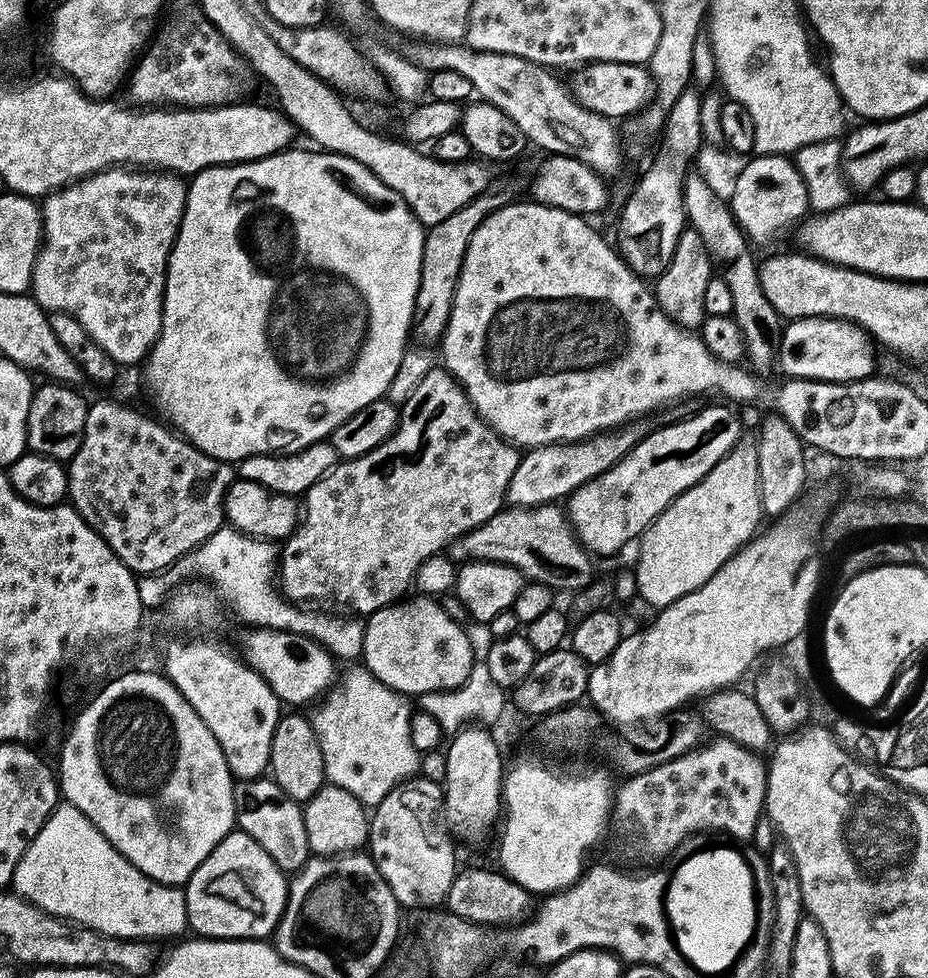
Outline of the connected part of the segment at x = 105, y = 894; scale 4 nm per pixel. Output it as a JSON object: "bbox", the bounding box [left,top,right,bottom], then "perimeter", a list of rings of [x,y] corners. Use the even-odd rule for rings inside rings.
{"bbox":[11,802,188,941],"perimeter":[[[61,802],[56,805],[56,809],[50,814],[50,818],[42,826],[42,830],[38,830],[38,834],[30,842],[30,846],[22,854],[22,858],[18,862],[18,866],[12,875],[11,887],[17,896],[24,897],[34,906],[38,906],[44,912],[50,913],[51,916],[58,916],[62,920],[69,921],[74,924],[83,924],[85,928],[93,928],[96,932],[101,932],[107,936],[116,936],[120,940],[150,940],[159,941],[159,936],[176,936],[179,937],[180,931],[188,928],[188,911],[186,910],[186,898],[184,897],[184,889],[180,886],[170,884],[159,884],[157,880],[151,880],[146,874],[142,874],[130,863],[124,855],[112,845],[103,834],[94,826],[94,822],[90,822],[90,818],[86,818],[86,814],[82,814],[82,810],[78,810],[73,804]]]}

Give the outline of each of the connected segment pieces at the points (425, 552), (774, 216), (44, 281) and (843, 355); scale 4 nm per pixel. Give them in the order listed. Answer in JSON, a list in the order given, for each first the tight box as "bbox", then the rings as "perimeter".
[{"bbox":[278,366,521,614],"perimeter":[[[440,366],[433,367],[419,383],[419,387],[415,388],[415,393],[404,404],[399,405],[398,409],[399,423],[388,440],[382,441],[377,448],[370,450],[364,456],[355,457],[353,460],[341,459],[321,480],[308,487],[302,500],[302,519],[288,535],[287,540],[283,541],[278,552],[278,584],[289,601],[333,600],[336,604],[349,604],[353,608],[351,609],[353,613],[364,612],[363,614],[371,614],[380,608],[387,608],[389,604],[397,603],[403,597],[400,595],[407,588],[413,587],[418,566],[426,562],[426,558],[443,553],[453,542],[473,528],[482,526],[490,518],[494,518],[496,513],[505,507],[508,483],[510,478],[514,478],[514,470],[518,470],[521,449],[503,440],[481,420],[476,408],[468,401],[467,394],[460,387],[460,383],[447,370]]]},{"bbox":[730,156,809,245],"perimeter":[[[788,156],[748,158],[730,201],[732,216],[753,245],[770,243],[787,224],[795,225],[809,208],[806,182],[796,168],[795,159]]]},{"bbox":[31,166,186,365],"perimeter":[[[117,166],[106,168],[102,172],[95,172],[92,176],[85,176],[84,179],[61,188],[55,192],[49,192],[42,200],[42,243],[39,252],[36,254],[36,265],[32,271],[31,295],[39,302],[41,308],[49,313],[65,312],[78,322],[90,334],[106,354],[116,361],[117,365],[124,364],[139,365],[147,357],[148,352],[156,344],[160,336],[162,326],[162,314],[164,313],[164,278],[168,274],[168,256],[172,252],[172,246],[176,243],[176,231],[180,228],[180,219],[184,217],[184,198],[186,195],[186,184],[179,175],[161,174],[156,170],[133,170],[128,166]]]},{"bbox":[778,316,877,384],"perimeter":[[[803,316],[800,320],[788,320],[779,333],[778,368],[785,372],[785,377],[797,380],[829,380],[839,384],[848,380],[866,380],[877,371],[868,344],[868,333],[850,320],[835,320],[833,316]]]}]

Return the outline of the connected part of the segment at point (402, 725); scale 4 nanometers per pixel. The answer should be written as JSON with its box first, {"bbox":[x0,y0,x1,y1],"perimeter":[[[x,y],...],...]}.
{"bbox":[310,666,422,806],"perimeter":[[[357,666],[345,674],[341,688],[333,687],[315,705],[316,713],[311,713],[310,719],[322,750],[324,774],[328,784],[354,794],[354,798],[358,798],[365,806],[375,806],[399,784],[417,775],[416,767],[419,766],[422,756],[411,741],[414,712],[413,709],[408,709],[404,700],[407,699],[401,693],[386,687],[378,678],[374,678],[367,668]]]}

